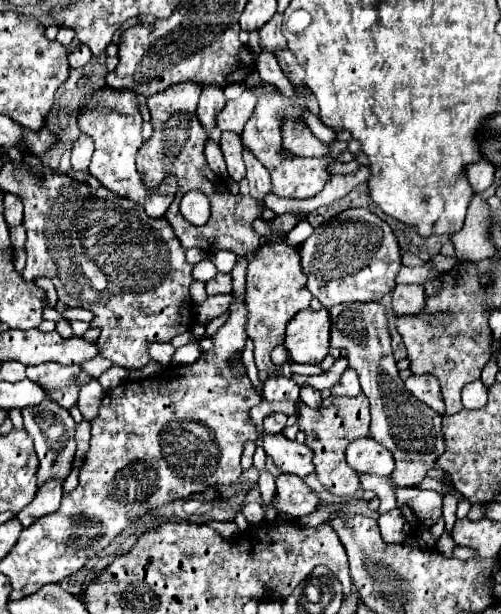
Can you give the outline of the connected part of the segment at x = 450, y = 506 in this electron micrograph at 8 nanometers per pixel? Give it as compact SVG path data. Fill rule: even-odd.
M445 494L443 496L443 518L445 518L445 532L451 534L453 532L453 526L455 526L455 510L457 510L457 498L453 494Z

